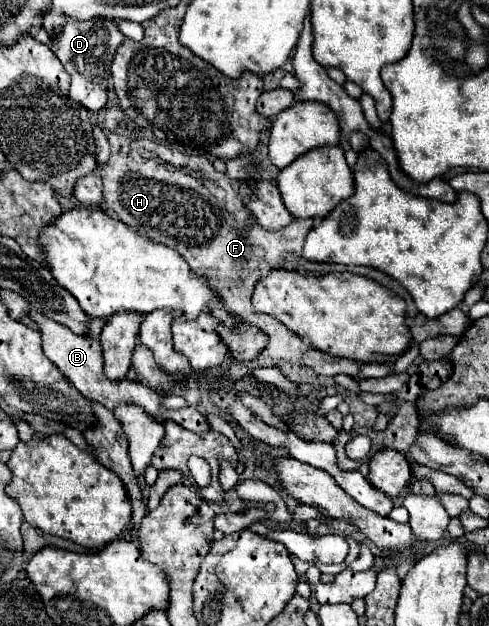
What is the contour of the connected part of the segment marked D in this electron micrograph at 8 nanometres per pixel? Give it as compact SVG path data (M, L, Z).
M66 18L66 24L62 26L62 32L48 42L50 50L58 56L58 60L64 64L64 70L70 74L70 98L86 106L88 110L98 112L106 106L108 98L108 78L110 78L110 64L112 58L122 46L126 36L120 32L116 20L108 18L92 18L92 20L74 20Z

